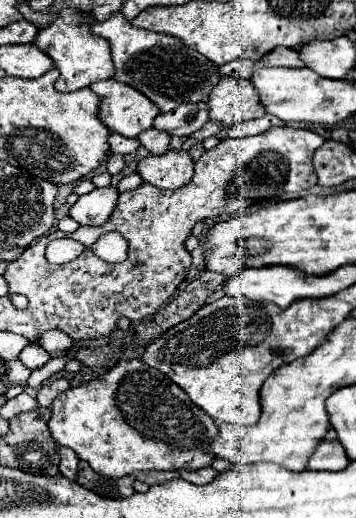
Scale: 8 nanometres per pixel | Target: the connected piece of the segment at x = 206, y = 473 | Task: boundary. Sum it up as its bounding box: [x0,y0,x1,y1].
[179,467,219,485]

